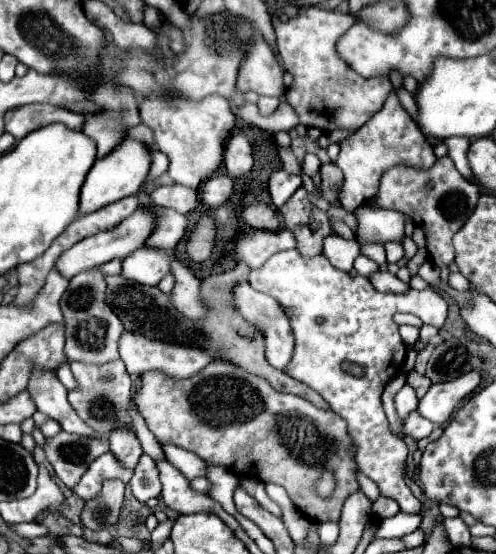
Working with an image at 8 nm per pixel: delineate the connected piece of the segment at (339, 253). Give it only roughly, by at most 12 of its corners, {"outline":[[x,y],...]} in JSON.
{"outline":[[333,232],[323,254],[335,268],[349,272],[361,254],[357,240]]}

